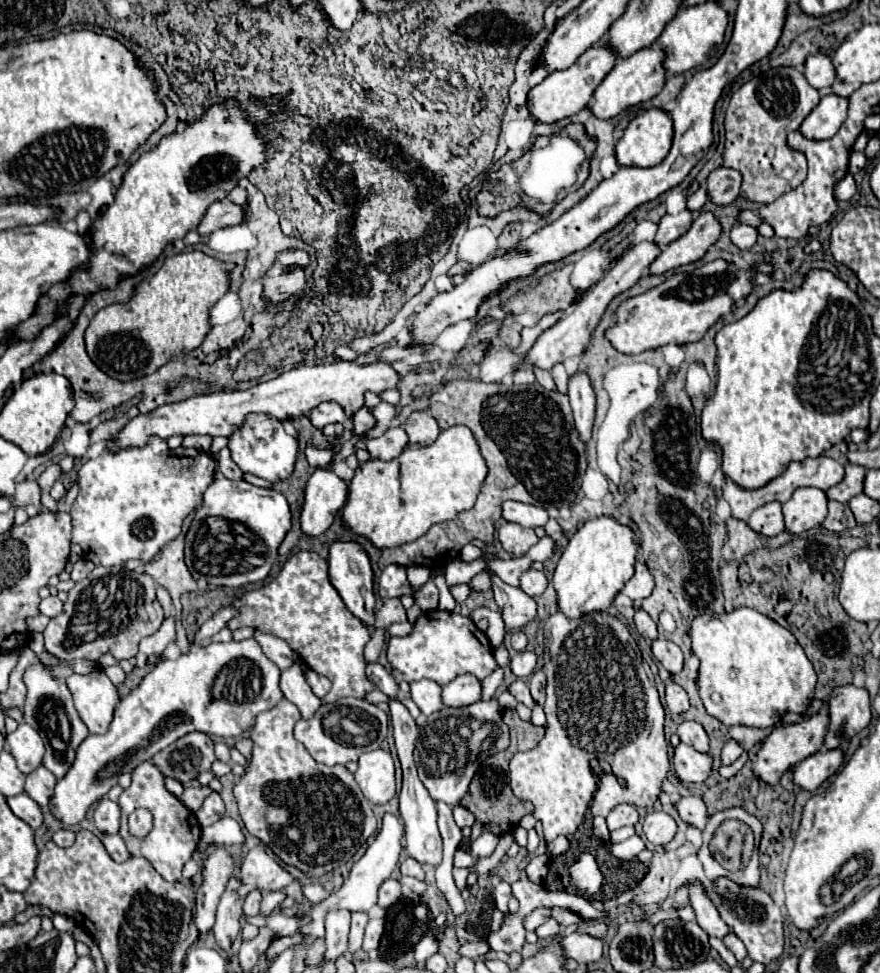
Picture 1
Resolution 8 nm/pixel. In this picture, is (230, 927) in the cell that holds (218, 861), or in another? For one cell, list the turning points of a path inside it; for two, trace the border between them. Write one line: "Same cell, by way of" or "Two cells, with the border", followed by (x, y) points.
Two cells, with the border (212, 935), (211, 930), (215, 925), (215, 916), (220, 897), (226, 890), (227, 880), (230, 880), (231, 876), (235, 876)

